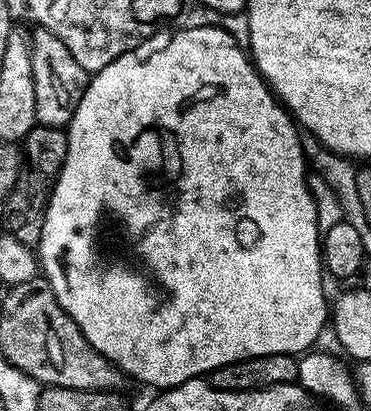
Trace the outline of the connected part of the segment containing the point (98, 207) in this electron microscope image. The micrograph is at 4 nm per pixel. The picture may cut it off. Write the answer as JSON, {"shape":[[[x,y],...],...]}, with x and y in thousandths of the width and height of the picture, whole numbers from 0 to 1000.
{"shape":[[[553,61],[553,63],[536,63],[536,66],[534,66],[534,68],[526,68],[526,71],[493,71],[493,73],[488,73],[488,75],[480,75],[480,73],[477,73],[477,75],[469,75],[469,78],[466,78],[466,80],[464,80],[464,85],[458,85],[458,88],[466,88],[466,90],[461,90],[461,92],[458,92],[458,97],[456,97],[456,100],[450,100],[450,102],[447,102],[447,107],[445,107],[445,109],[439,109],[439,112],[437,112],[437,117],[431,117],[431,112],[429,112],[429,109],[423,109],[423,102],[394,102],[394,105],[385,105],[385,107],[380,107],[380,109],[375,109],[375,114],[372,114],[372,117],[358,117],[358,119],[356,119],[356,122],[353,122],[353,124],[350,124],[350,127],[334,127],[334,131],[332,131],[332,134],[326,134],[326,136],[323,136],[323,139],[321,139],[321,141],[310,141],[310,151],[299,151],[299,153],[296,153],[296,156],[291,156],[291,158],[288,158],[288,161],[278,161],[278,170],[267,170],[267,173],[264,173],[264,175],[253,175],[253,178],[248,178],[248,185],[245,185],[245,192],[243,192],[243,197],[240,197],[240,207],[235,207],[235,209],[232,209],[232,212],[229,212],[229,226],[226,226],[226,229],[224,229],[224,238],[221,238],[221,241],[218,241],[218,246],[216,246],[216,248],[213,248],[213,258],[210,258],[210,260],[208,260],[208,265],[205,265],[205,268],[202,268],[202,277],[199,277],[199,280],[197,280],[197,285],[194,285],[194,287],[191,287],[191,297],[189,297],[189,299],[186,299],[186,302],[183,302],[183,307],[181,307],[181,328],[183,328],[183,333],[186,333],[186,353],[183,353],[183,355],[181,355],[181,384],[178,384],[178,387],[175,387],[175,392],[173,392],[173,394],[170,394],[170,404],[167,404],[167,406],[164,406],[164,418],[162,418],[162,423],[159,423],[159,426],[156,426],[156,428],[154,428],[154,443],[151,443],[151,448],[146,448],[146,450],[143,450],[143,465],[140,465],[140,467],[135,467],[135,470],[132,470],[132,506],[129,506],[129,511],[127,511],[127,513],[121,513],[121,538],[119,538],[119,540],[116,540],[116,569],[113,569],[113,572],[111,572],[111,591],[108,591],[108,596],[105,596],[105,652],[108,652],[108,659],[111,659],[111,662],[113,662],[113,664],[116,664],[116,679],[119,679],[119,681],[124,681],[124,684],[127,684],[127,686],[129,686],[129,689],[132,689],[132,693],[135,693],[135,696],[137,696],[137,706],[140,706],[140,708],[143,708],[143,713],[146,713],[146,715],[148,715],[148,725],[151,725],[151,727],[154,727],[154,732],[156,732],[156,735],[159,735],[159,745],[162,745],[162,747],[164,747],[164,749],[167,749],[167,754],[173,754],[173,759],[178,759],[178,762],[181,762],[181,764],[183,764],[183,766],[186,766],[186,771],[189,771],[189,774],[191,774],[191,776],[194,776],[194,779],[197,779],[197,781],[199,781],[199,783],[202,783],[202,793],[213,793],[213,803],[216,803],[216,805],[218,805],[218,810],[221,810],[221,813],[224,813],[224,822],[235,822],[235,832],[245,832],[245,842],[248,842],[248,844],[251,844],[251,849],[253,849],[253,852],[256,852],[256,854],[261,854],[261,856],[264,856],[264,859],[267,859],[267,861],[278,861],[278,871],[288,871],[288,873],[291,873],[291,876],[294,876],[294,883],[296,883],[296,886],[302,886],[302,888],[305,888],[305,893],[310,893],[310,895],[323,895],[323,898],[326,898],[326,903],[329,903],[329,908],[334,908],[334,912],[337,912],[337,915],[340,915],[340,917],[348,917],[348,915],[361,915],[361,920],[364,920],[364,922],[369,922],[369,925],[372,925],[372,929],[375,929],[375,932],[380,932],[380,934],[404,934],[404,939],[407,939],[407,942],[412,942],[412,944],[423,944],[423,946],[412,946],[412,949],[442,949],[442,946],[450,946],[450,944],[469,944],[469,942],[472,942],[472,939],[482,939],[482,937],[485,937],[485,934],[491,934],[491,932],[493,932],[493,929],[504,929],[504,927],[507,927],[507,925],[526,925],[526,922],[534,922],[534,920],[542,920],[542,917],[550,917],[550,915],[553,915],[553,912],[555,912],[555,910],[561,910],[561,908],[569,908],[569,905],[577,905],[577,900],[580,900],[580,898],[582,898],[582,895],[588,895],[588,893],[590,893],[590,891],[612,891],[612,888],[615,888],[615,886],[620,886],[620,883],[623,883],[623,881],[644,881],[644,878],[647,878],[647,876],[660,876],[660,873],[666,873],[666,869],[668,869],[668,866],[706,866],[706,864],[709,864],[709,861],[819,861],[819,859],[825,859],[825,856],[830,856],[830,854],[836,854],[836,849],[841,849],[841,847],[844,847],[844,844],[846,844],[846,839],[852,839],[852,837],[844,837],[844,835],[849,835],[849,832],[852,832],[852,827],[854,827],[854,825],[860,825],[860,822],[863,822],[863,818],[865,818],[865,805],[871,805],[871,803],[873,803],[873,798],[876,798],[876,805],[879,805],[879,798],[881,798],[881,737],[879,737],[879,735],[876,735],[876,730],[873,730],[873,725],[871,725],[871,713],[868,713],[868,698],[865,698],[865,696],[863,696],[863,667],[865,667],[865,662],[868,662],[868,655],[871,655],[871,630],[868,630],[868,582],[871,582],[871,574],[868,574],[868,569],[865,569],[865,567],[860,567],[860,564],[857,564],[857,562],[854,562],[854,545],[852,545],[852,511],[849,511],[849,491],[844,491],[844,489],[841,489],[841,477],[838,477],[838,472],[836,472],[836,470],[833,470],[833,467],[830,467],[830,443],[827,443],[827,438],[825,438],[825,426],[827,426],[827,387],[825,387],[825,380],[822,380],[822,370],[819,370],[819,365],[817,365],[817,360],[814,360],[814,333],[811,333],[811,331],[809,331],[809,328],[803,328],[803,331],[801,331],[801,321],[803,321],[803,324],[806,324],[806,311],[803,311],[803,304],[801,304],[801,302],[798,302],[798,299],[795,299],[795,294],[792,294],[792,290],[790,290],[790,285],[787,285],[787,280],[782,280],[782,275],[779,275],[779,273],[776,273],[776,270],[774,270],[774,265],[771,265],[771,260],[768,260],[768,255],[765,255],[765,253],[760,253],[760,251],[757,251],[757,246],[755,246],[755,243],[749,243],[749,241],[747,241],[747,236],[744,236],[744,234],[739,234],[739,229],[736,229],[736,221],[730,221],[730,217],[728,217],[728,214],[725,214],[725,209],[722,209],[722,204],[717,204],[717,202],[714,202],[714,192],[712,192],[712,190],[706,190],[706,187],[704,187],[704,180],[701,180],[701,175],[695,175],[695,173],[693,173],[693,168],[690,168],[690,165],[685,165],[685,163],[682,163],[682,148],[679,148],[679,144],[677,144],[677,139],[674,139],[674,134],[671,134],[671,129],[668,129],[668,124],[663,124],[663,119],[660,119],[660,117],[658,117],[658,114],[652,114],[652,109],[647,109],[647,107],[639,107],[639,102],[636,102],[636,97],[633,97],[633,92],[628,92],[628,90],[625,90],[625,88],[623,88],[623,83],[617,83],[617,80],[615,80],[615,78],[612,78],[612,73],[606,73],[606,71],[601,71],[601,68],[596,68],[596,66],[574,66],[574,63],[569,63],[569,61]]]}

